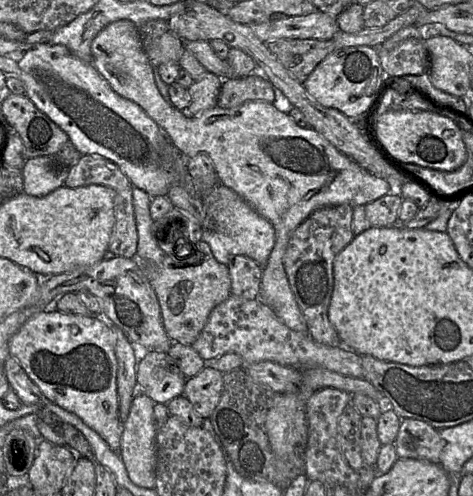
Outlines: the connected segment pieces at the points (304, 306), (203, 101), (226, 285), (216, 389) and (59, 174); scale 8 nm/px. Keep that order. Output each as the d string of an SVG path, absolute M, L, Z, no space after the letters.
M341 204L312 212L290 235L283 258L289 286L308 325L308 334L314 341L333 347L342 346L328 318L334 288L333 261L355 236L352 231L353 207Z
M206 72L187 89L190 96L189 106L181 112L185 116L199 116L215 107L223 79L216 74Z
M202 240L195 245L193 254L184 259L164 255L159 265L149 264L140 258L136 258L136 263L157 296L165 331L173 342L192 345L203 330L212 309L231 294L228 266L219 263L209 245Z
M204 367L197 375L186 380L183 395L203 419L211 416L220 401L223 374L214 368Z
M54 156L29 158L22 168L23 192L30 196L43 197L61 187L67 178L69 168L59 168L54 163Z

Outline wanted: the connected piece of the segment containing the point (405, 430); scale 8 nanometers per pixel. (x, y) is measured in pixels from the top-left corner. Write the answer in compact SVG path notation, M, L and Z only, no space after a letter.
M403 418L394 444L400 459L413 458L440 464L444 441L438 430L424 421Z

